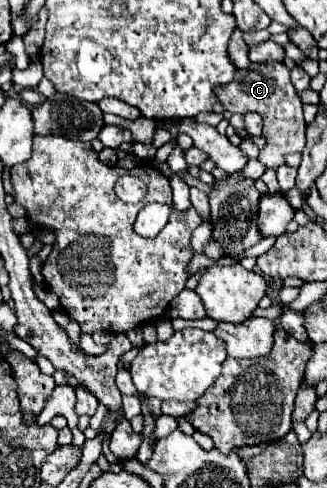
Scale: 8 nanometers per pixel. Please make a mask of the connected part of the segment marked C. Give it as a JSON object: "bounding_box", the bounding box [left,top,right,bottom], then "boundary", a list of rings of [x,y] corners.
{"bounding_box":[216,62,306,170],"boundary":[[[264,62],[264,64],[250,64],[246,70],[236,72],[236,78],[216,90],[218,100],[226,106],[230,114],[246,114],[258,112],[264,120],[262,124],[262,138],[266,140],[264,148],[260,148],[258,160],[266,166],[276,170],[284,164],[284,156],[292,152],[302,152],[306,144],[306,122],[302,118],[302,102],[296,94],[296,88],[290,82],[290,70],[282,62]]]}

